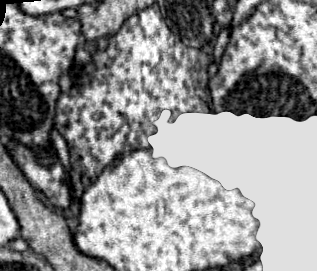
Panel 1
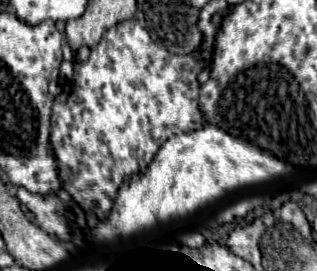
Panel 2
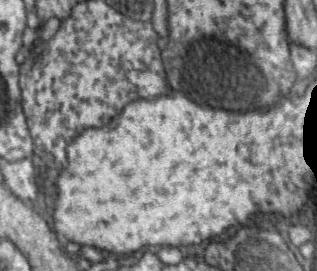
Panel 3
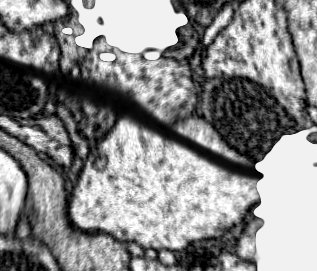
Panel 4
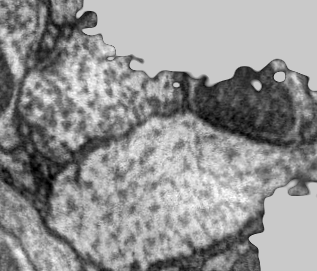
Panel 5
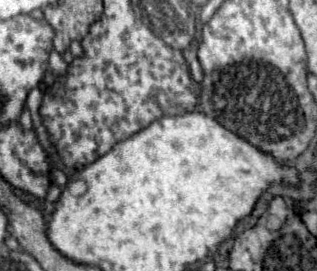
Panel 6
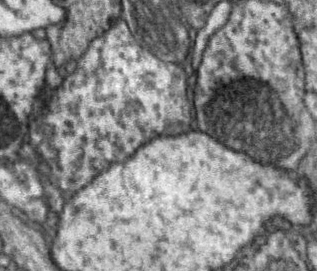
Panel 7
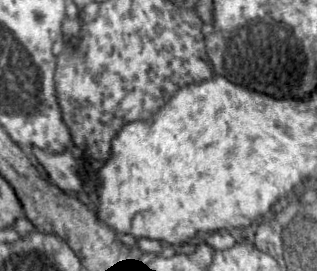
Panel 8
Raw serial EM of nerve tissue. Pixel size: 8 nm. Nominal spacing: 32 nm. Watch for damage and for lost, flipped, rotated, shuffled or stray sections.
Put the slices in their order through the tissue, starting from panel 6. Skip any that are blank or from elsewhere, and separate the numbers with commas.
6, 4, 7, 1, 5, 2, 8, 3

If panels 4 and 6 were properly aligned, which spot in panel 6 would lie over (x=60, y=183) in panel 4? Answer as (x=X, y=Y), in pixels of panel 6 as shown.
(x=39, y=216)

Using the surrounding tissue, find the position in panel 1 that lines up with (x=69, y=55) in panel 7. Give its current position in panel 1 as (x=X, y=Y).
(x=103, y=34)

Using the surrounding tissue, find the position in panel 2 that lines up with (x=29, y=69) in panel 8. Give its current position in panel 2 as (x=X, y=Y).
(x=27, y=108)

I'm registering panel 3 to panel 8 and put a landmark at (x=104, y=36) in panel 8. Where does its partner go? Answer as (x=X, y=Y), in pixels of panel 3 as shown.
(x=62, y=52)

